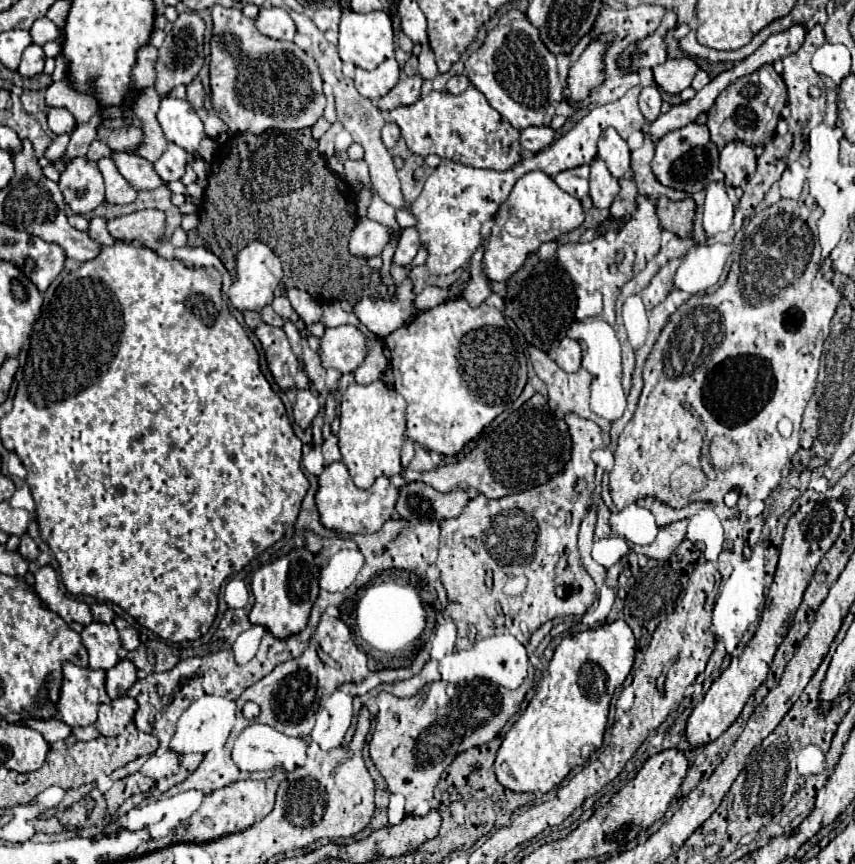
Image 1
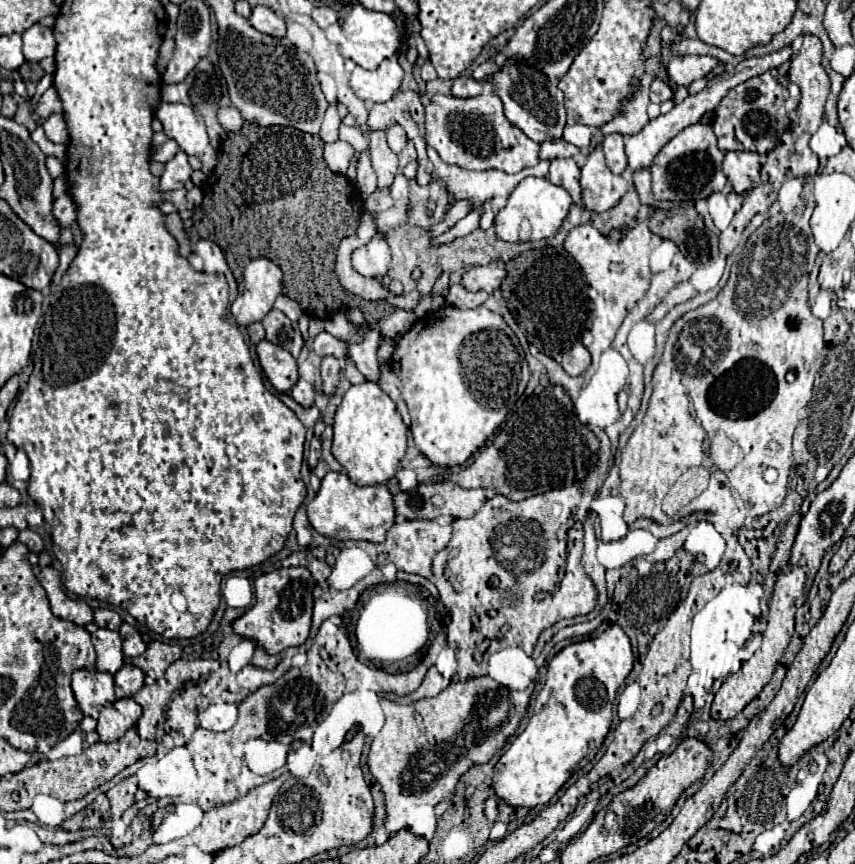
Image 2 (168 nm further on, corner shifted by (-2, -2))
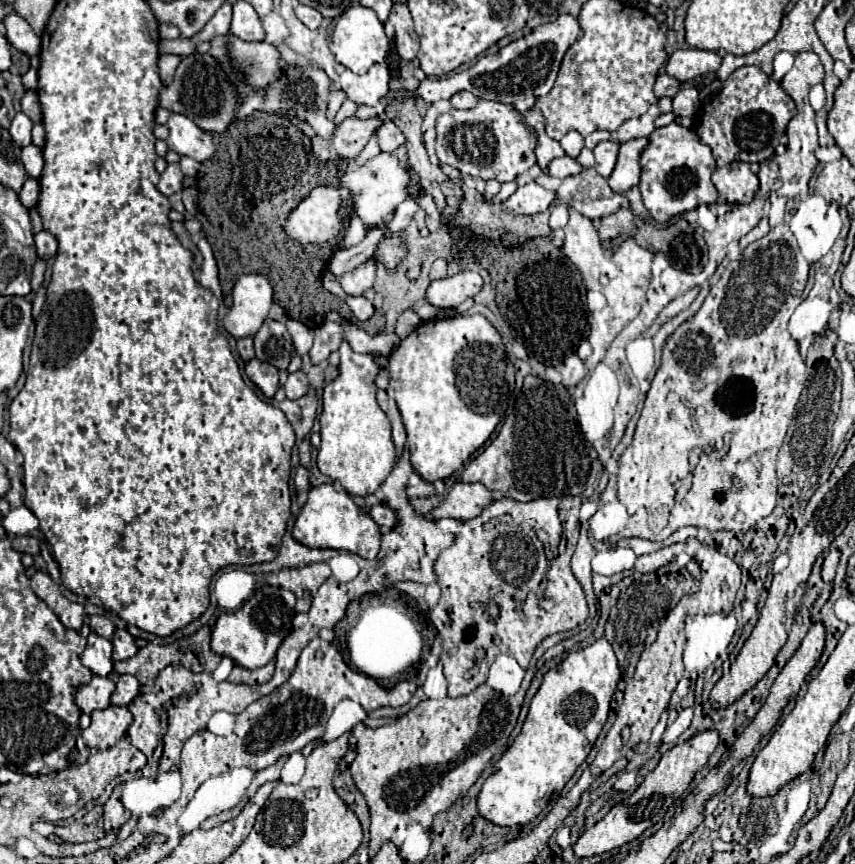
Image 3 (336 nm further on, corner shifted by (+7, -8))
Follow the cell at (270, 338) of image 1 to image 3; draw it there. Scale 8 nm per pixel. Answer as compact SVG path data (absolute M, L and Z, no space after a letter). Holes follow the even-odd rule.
M250 359L244 367L248 379L260 387L260 391L266 395L266 397L274 397L276 389L278 389L278 369L272 367L270 363L264 363L260 359Z

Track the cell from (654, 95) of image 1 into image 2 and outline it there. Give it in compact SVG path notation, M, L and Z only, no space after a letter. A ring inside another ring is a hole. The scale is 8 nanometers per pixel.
M655 79L651 83L651 91L649 91L649 97L653 103L663 103L667 99L673 99L673 89L667 81L661 81L661 79Z

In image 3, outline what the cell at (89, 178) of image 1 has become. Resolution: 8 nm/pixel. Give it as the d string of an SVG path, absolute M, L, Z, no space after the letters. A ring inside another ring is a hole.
M40 231L34 235L34 241L36 241L36 247L38 247L38 257L52 257L58 249L58 243L56 243L56 237L48 231Z

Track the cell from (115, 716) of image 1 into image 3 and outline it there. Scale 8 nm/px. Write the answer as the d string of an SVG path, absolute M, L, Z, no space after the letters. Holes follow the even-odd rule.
M110 705L104 711L92 711L92 723L82 733L84 743L90 749L108 749L118 739L122 739L132 723L132 713L128 707Z

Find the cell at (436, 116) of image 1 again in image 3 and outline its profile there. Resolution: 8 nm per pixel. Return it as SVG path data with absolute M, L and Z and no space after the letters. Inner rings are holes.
M480 99L474 109L452 109L436 119L436 133L436 155L440 163L448 163L460 173L468 173L484 181L514 181L536 163L536 139L520 121L520 115L512 105Z

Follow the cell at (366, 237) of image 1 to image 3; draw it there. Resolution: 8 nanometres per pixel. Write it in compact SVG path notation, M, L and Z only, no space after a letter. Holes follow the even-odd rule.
M362 263L354 271L348 271L340 277L340 285L348 295L362 295L366 289L374 285L376 279L376 263Z

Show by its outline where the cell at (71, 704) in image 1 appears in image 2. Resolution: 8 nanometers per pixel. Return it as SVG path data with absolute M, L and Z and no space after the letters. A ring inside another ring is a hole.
M79 669L73 673L73 693L83 711L83 715L95 717L99 715L99 705L113 705L113 675L101 671Z

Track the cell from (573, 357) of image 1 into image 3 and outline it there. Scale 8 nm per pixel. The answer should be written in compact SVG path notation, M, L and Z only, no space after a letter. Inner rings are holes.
M576 353L568 355L568 359L564 359L558 365L558 371L562 373L564 387L574 387L574 385L578 385L588 375L588 369L586 369L584 361Z

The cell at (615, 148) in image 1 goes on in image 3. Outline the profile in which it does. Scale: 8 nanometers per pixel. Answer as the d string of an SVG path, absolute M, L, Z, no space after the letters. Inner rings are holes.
M602 141L594 147L594 157L596 157L596 173L602 177L608 177L614 171L616 157L618 157L618 143L614 141Z

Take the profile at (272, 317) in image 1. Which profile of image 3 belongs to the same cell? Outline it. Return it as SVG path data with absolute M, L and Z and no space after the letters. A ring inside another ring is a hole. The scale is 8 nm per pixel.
M266 319L262 323L262 327L258 329L258 333L254 335L254 349L256 349L256 357L260 361L272 363L280 371L288 367L292 353L294 353L292 337L290 337L286 325L278 323L274 319Z

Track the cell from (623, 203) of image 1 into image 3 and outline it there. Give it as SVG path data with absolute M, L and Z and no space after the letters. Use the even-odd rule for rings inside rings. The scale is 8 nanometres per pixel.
M624 207L598 221L598 233L602 241L614 239L620 235L628 235L632 233L632 229L634 229L634 215L630 209L624 209Z

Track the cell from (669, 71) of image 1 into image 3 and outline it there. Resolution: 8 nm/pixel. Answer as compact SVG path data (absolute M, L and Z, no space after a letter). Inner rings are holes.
M678 49L668 57L666 73L678 79L680 83L692 81L696 77L708 75L720 67L720 57L714 51L700 51L700 49Z

